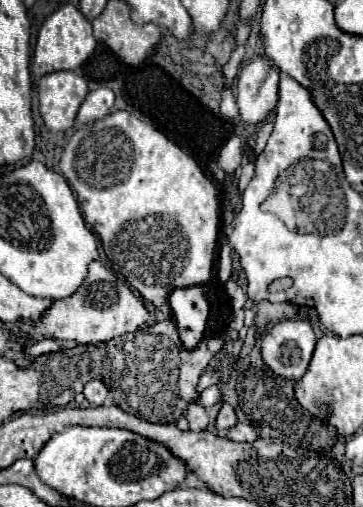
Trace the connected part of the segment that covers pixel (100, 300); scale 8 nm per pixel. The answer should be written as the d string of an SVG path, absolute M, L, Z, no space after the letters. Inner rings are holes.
M95 260L89 266L87 280L79 286L79 290L63 300L55 300L55 304L45 312L45 316L37 324L19 322L19 328L33 338L59 338L59 340L75 340L79 344L99 344L109 342L117 336L135 332L149 320L149 310L143 302L131 292L125 280L117 278L111 270L103 266L103 262Z

